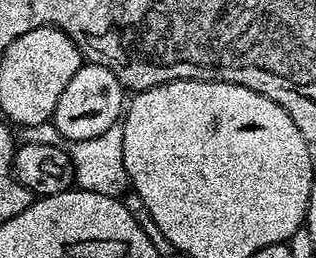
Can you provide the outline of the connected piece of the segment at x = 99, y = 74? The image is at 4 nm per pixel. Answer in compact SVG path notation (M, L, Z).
M85 61L59 96L59 105L55 105L51 122L62 140L69 139L70 144L87 141L107 133L107 129L122 118L126 103L126 88L122 87L115 73L103 65Z

